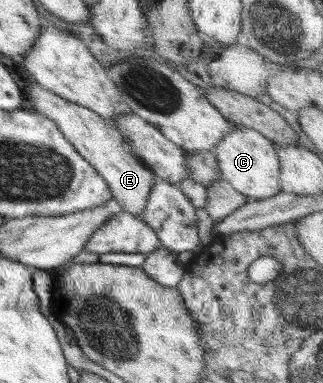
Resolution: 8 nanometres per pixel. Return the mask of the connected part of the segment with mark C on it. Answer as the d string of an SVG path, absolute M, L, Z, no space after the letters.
M234 123L230 125L232 125L232 132L224 136L220 144L213 149L223 179L247 198L261 200L280 193L278 179L280 162L274 144L254 129Z

